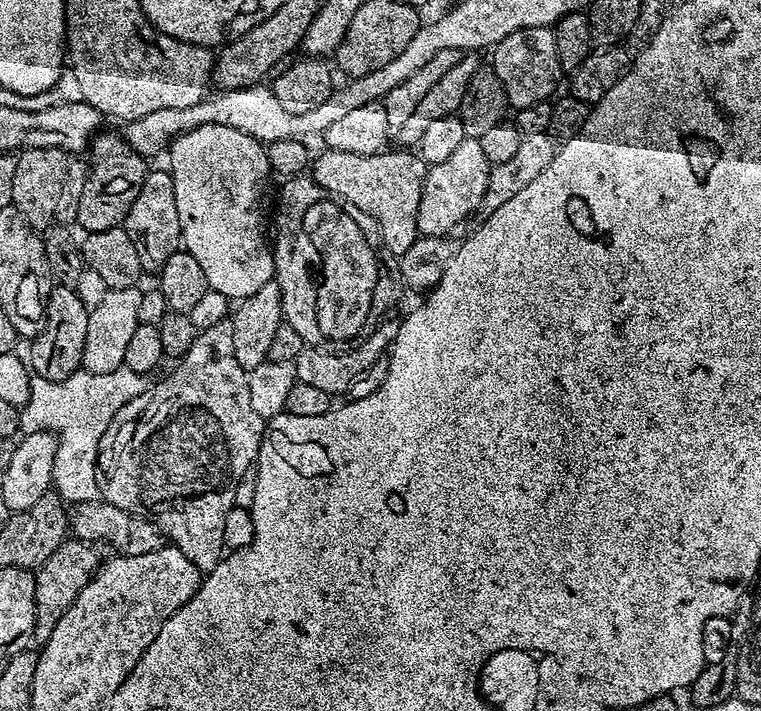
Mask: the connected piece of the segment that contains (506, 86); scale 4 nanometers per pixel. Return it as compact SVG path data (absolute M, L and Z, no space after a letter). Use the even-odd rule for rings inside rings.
M551 27L518 30L502 38L491 49L490 71L496 75L504 91L505 101L513 109L534 108L545 103L544 99L556 88L560 63L556 53L556 34Z

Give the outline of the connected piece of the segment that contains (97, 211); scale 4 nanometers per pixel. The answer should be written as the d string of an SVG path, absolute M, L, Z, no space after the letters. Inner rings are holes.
M119 135L103 136L99 137L100 141L97 139L91 145L92 168L90 164L82 190L74 200L76 220L88 234L119 228L123 225L126 214L130 210L130 202L138 198L138 190L142 190L144 176L150 170L149 165L144 165L147 164L145 157L132 151L132 148Z

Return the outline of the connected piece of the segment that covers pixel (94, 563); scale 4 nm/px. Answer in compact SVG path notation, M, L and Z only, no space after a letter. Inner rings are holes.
M75 538L65 539L64 543L35 569L36 585L34 586L34 610L36 611L36 625L32 630L32 640L37 645L44 645L50 638L58 618L72 605L74 598L78 596L85 586L92 581L96 569L104 563L106 552L100 544L92 544L89 540Z

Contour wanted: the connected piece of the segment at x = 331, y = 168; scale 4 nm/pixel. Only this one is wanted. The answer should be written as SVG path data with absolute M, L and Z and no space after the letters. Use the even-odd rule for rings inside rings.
M332 149L324 150L317 160L315 157L311 161L310 175L323 192L343 202L361 217L369 216L376 223L376 232L380 235L381 242L388 247L389 254L392 258L398 258L406 254L406 250L410 250L410 246L418 238L416 214L426 165L419 160L415 151L388 151L346 154Z

